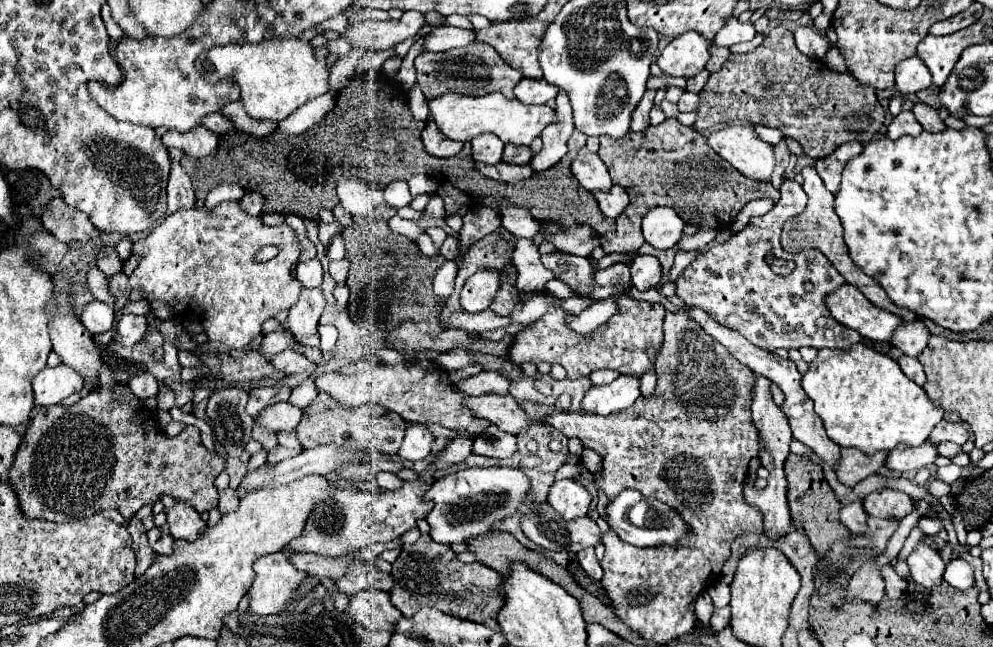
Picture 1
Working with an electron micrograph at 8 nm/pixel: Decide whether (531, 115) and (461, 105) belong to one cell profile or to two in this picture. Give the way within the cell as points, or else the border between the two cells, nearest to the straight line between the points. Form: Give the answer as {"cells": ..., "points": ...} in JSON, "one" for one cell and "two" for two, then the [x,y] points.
{"cells":"one","points":[[496,115]]}

